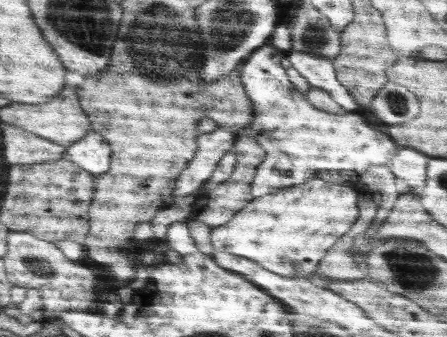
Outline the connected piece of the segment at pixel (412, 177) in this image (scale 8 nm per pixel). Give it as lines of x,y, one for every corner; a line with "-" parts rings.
401,146
391,160
391,172
397,178
403,178
403,182
407,182
409,186
423,186
427,180
427,160
429,156
425,156
423,152

